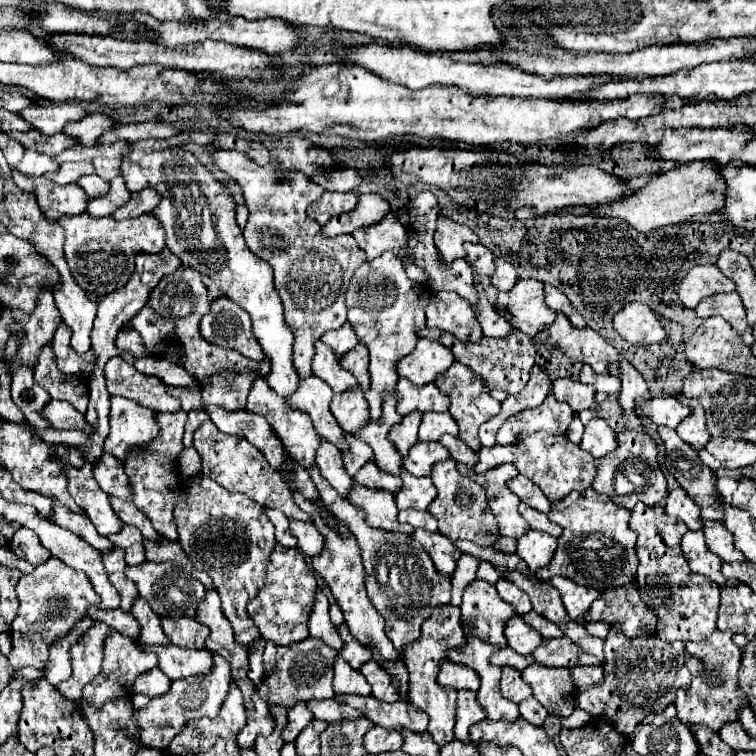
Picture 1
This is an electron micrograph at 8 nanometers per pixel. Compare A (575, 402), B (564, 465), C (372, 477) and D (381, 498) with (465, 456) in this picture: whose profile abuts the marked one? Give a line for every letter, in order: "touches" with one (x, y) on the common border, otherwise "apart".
A: apart
B: touches (477, 460)
C: apart
D: apart

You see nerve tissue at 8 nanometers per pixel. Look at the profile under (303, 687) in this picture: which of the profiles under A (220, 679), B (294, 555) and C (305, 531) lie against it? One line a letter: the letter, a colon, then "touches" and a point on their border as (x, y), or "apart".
A: apart
B: touches (287, 644)
C: apart

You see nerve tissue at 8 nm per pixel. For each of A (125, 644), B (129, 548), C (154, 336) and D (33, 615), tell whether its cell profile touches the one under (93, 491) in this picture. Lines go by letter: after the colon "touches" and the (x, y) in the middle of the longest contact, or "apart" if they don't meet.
A: apart
B: touches (116, 532)
C: apart
D: apart

